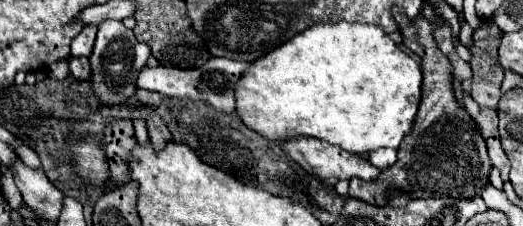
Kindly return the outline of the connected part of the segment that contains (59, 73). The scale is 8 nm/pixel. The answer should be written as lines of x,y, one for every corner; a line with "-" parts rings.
63,60
63,62
53,62
53,64
47,68
47,76
49,76
49,78
67,78
67,74
69,74
69,64
67,64
67,60

